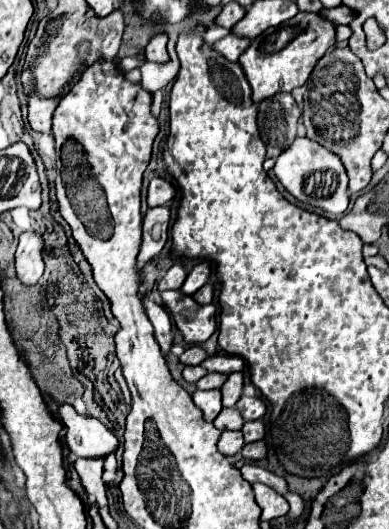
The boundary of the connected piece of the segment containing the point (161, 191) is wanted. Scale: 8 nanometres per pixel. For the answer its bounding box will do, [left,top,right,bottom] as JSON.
[147,178,177,206]

